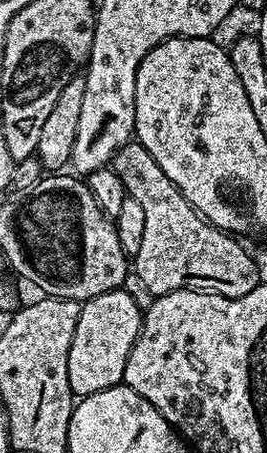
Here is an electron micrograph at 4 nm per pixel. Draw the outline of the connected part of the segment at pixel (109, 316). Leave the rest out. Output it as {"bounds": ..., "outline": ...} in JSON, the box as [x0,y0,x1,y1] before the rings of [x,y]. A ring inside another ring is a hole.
{"bounds":[68,289,143,396],"outline":[[[126,289],[100,293],[100,297],[92,297],[82,303],[80,321],[76,321],[76,333],[72,333],[72,349],[68,349],[68,385],[74,390],[75,396],[100,393],[122,383],[124,365],[128,365],[128,353],[132,353],[132,345],[138,340],[143,314],[143,308],[138,308],[137,301]]]}

